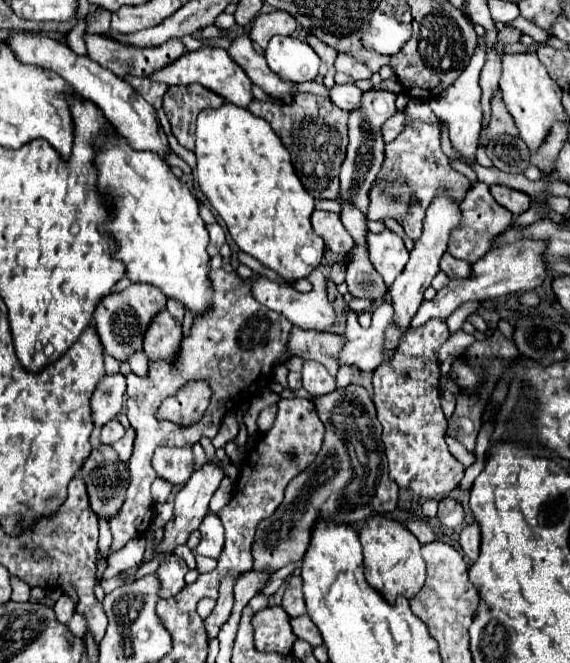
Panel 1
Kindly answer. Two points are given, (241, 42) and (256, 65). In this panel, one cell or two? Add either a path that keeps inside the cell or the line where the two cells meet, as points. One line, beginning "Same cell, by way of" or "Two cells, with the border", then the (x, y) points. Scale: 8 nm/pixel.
Same cell, by way of (249, 54)

